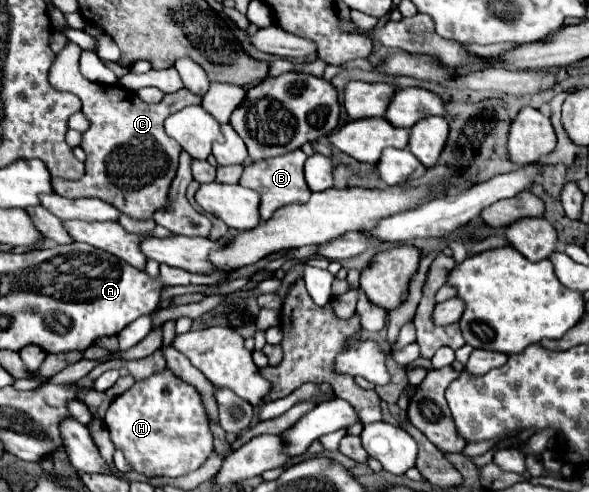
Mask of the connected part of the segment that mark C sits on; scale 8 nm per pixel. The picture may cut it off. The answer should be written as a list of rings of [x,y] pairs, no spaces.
[[[68,42],[68,46],[56,54],[48,80],[56,90],[68,90],[82,100],[82,112],[90,122],[90,128],[82,132],[80,142],[80,148],[86,150],[86,174],[74,182],[54,178],[54,190],[66,198],[94,196],[116,206],[130,218],[148,220],[170,202],[168,190],[176,176],[178,156],[182,150],[178,142],[166,134],[164,120],[190,104],[200,104],[202,98],[182,88],[178,92],[164,94],[164,98],[156,104],[146,104],[132,90],[96,84],[84,78],[78,70],[80,52],[80,46]]]

